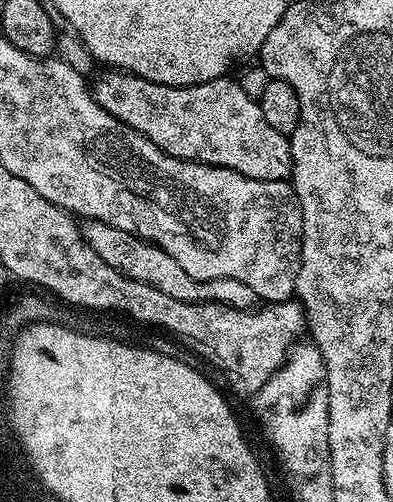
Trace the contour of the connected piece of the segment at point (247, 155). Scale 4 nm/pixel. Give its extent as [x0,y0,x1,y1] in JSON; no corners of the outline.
[91,67,292,181]

